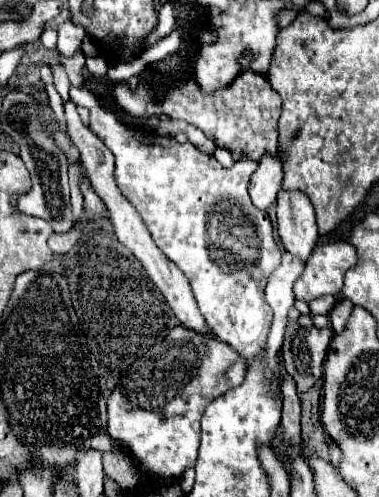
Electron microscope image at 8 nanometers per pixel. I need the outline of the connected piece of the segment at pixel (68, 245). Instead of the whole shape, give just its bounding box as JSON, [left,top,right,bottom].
[48,229,80,257]

